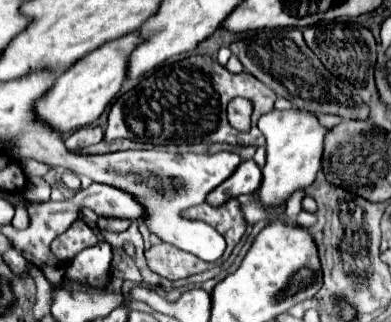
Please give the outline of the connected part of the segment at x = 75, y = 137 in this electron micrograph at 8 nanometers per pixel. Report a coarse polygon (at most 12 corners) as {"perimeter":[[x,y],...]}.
{"perimeter":[[84,126],[66,138],[76,152],[98,144],[104,136],[100,126]]}

